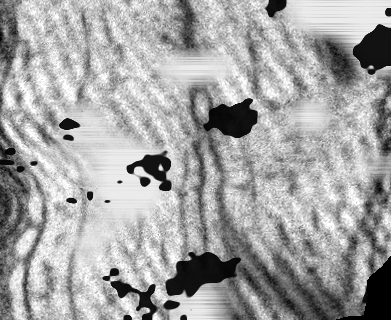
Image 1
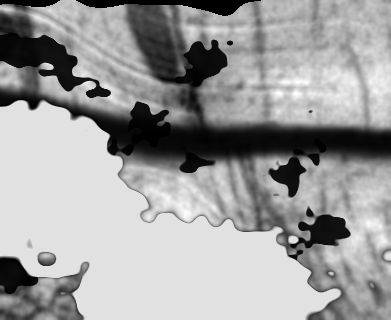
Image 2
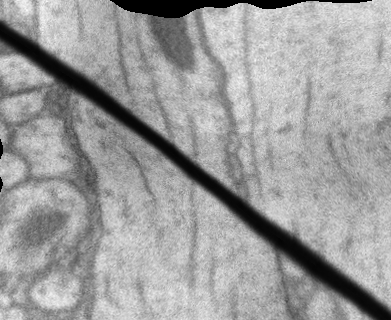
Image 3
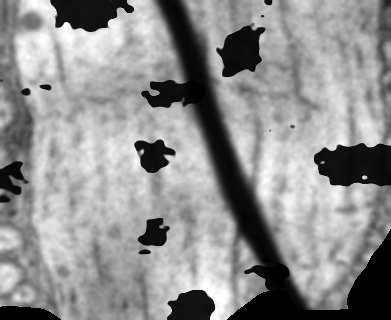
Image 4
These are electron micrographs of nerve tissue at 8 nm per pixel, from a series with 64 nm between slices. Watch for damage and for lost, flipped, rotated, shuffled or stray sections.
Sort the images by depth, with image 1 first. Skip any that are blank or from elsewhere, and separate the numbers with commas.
1, 4, 3, 2

